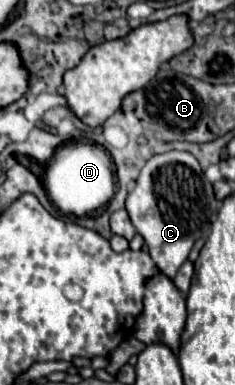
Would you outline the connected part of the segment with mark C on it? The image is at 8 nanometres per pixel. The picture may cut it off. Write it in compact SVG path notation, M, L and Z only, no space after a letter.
M190 152L154 154L136 180L136 188L126 196L126 210L136 232L144 238L158 270L174 280L182 262L186 262L190 248L198 238L210 232L212 218L218 212L212 184L204 176L198 160Z

